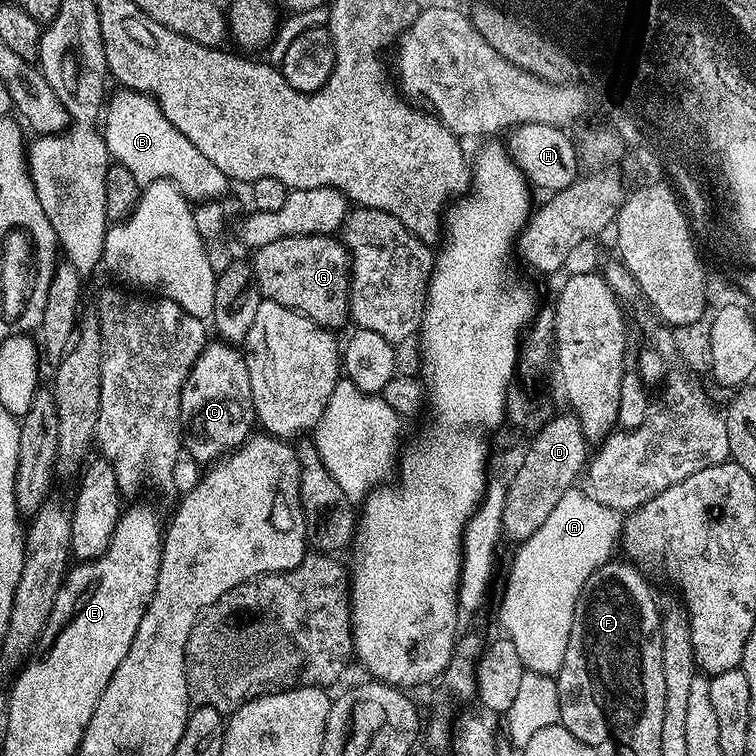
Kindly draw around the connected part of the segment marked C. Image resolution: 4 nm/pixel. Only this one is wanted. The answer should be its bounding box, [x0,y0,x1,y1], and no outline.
[180,342,257,466]

